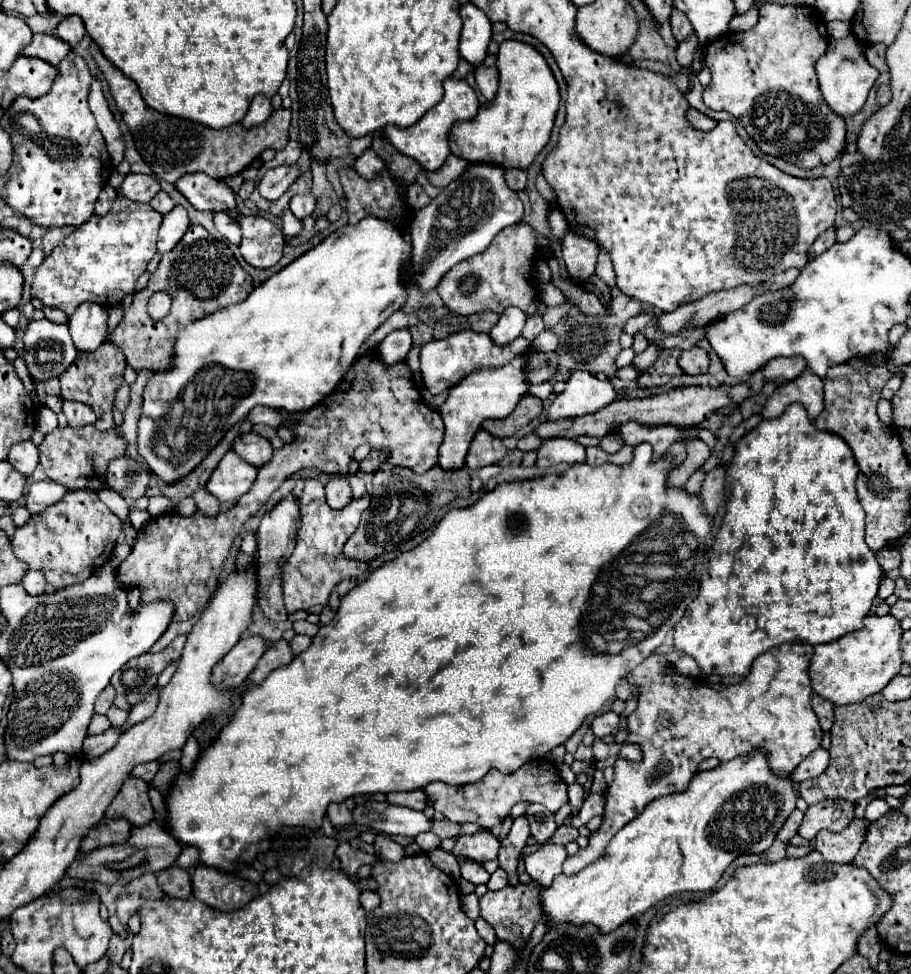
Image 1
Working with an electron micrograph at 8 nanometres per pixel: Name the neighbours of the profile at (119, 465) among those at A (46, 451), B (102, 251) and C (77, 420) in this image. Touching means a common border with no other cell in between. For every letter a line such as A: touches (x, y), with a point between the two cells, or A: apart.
A: touches (107, 464)
B: apart
C: apart

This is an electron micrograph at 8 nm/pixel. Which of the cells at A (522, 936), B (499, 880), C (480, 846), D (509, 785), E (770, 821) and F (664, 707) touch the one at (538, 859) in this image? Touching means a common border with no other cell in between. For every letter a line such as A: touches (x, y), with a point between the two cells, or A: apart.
A: touches (538, 884)
B: apart
C: apart
D: apart
E: touches (552, 881)
F: touches (563, 863)

